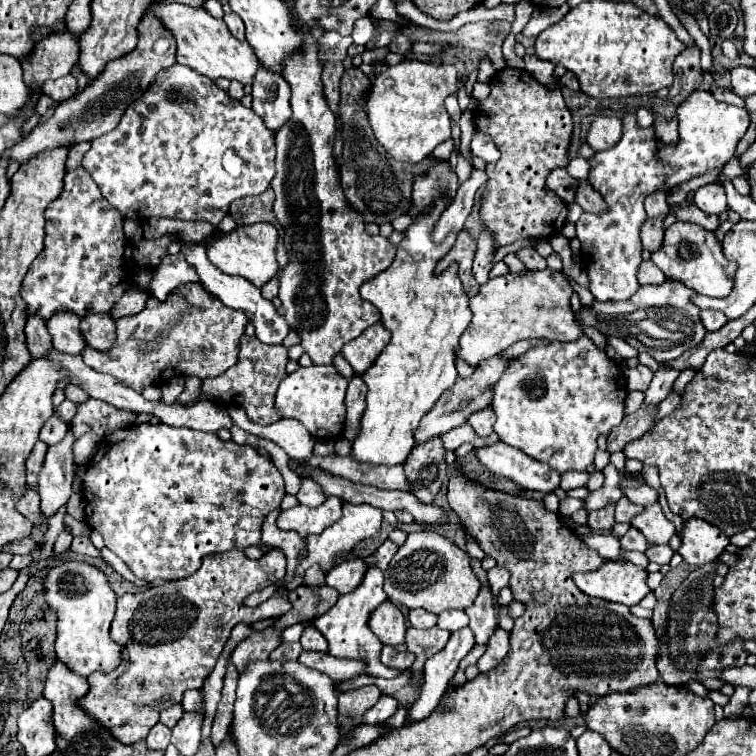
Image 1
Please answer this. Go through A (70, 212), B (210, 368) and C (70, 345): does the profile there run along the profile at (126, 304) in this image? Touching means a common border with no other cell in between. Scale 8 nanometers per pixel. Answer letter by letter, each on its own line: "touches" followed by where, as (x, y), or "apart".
A: touches (119, 298)
B: touches (134, 313)
C: apart

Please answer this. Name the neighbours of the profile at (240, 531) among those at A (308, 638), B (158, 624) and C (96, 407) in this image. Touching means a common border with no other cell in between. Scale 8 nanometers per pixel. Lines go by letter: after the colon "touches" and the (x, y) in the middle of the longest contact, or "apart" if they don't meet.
A: apart
B: touches (198, 567)
C: touches (118, 429)

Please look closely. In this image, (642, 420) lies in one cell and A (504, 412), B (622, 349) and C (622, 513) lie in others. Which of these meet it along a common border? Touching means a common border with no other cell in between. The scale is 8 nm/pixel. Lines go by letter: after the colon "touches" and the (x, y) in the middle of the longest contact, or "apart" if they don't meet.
A: touches (615, 426)
B: apart
C: apart

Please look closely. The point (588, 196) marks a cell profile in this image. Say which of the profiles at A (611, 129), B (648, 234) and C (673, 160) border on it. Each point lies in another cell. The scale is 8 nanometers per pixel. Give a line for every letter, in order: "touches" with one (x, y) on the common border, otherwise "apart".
A: apart
B: apart
C: touches (602, 198)

